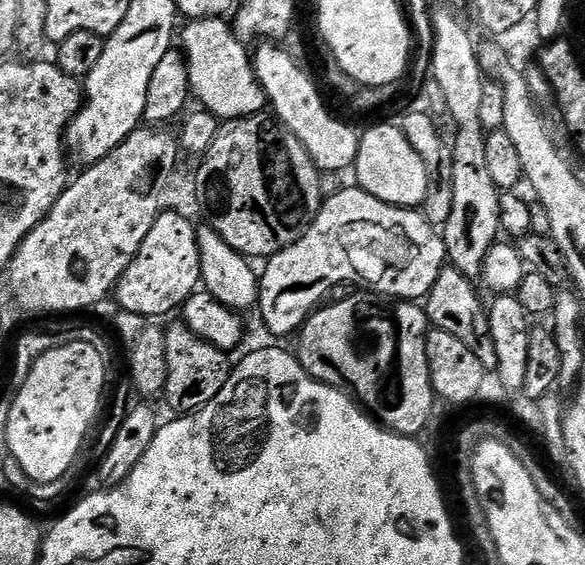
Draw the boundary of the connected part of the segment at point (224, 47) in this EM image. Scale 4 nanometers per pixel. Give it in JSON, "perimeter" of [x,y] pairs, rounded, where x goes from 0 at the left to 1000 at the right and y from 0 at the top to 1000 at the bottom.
{"perimeter":[[[340,30],[306,58],[306,80],[323,120],[323,154],[332,173],[379,216],[410,207],[438,207],[456,193],[456,173],[432,122],[421,74],[405,64],[397,42],[378,30]]]}

